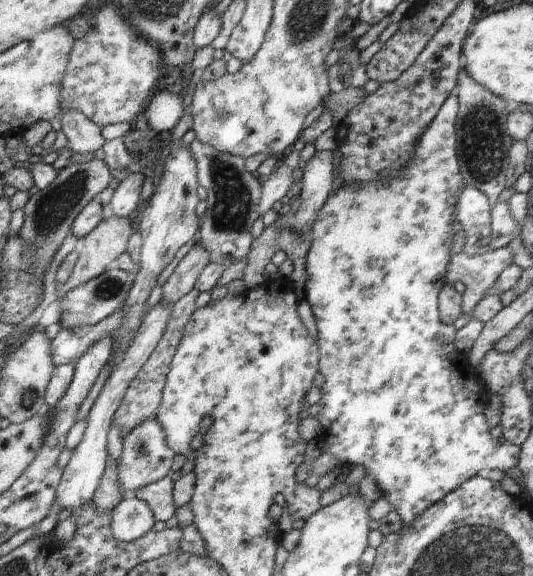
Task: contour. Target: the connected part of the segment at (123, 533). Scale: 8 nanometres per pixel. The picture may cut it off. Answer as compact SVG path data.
M130 496L114 510L112 532L116 534L116 540L130 544L150 534L154 524L156 516L152 508L144 500Z

